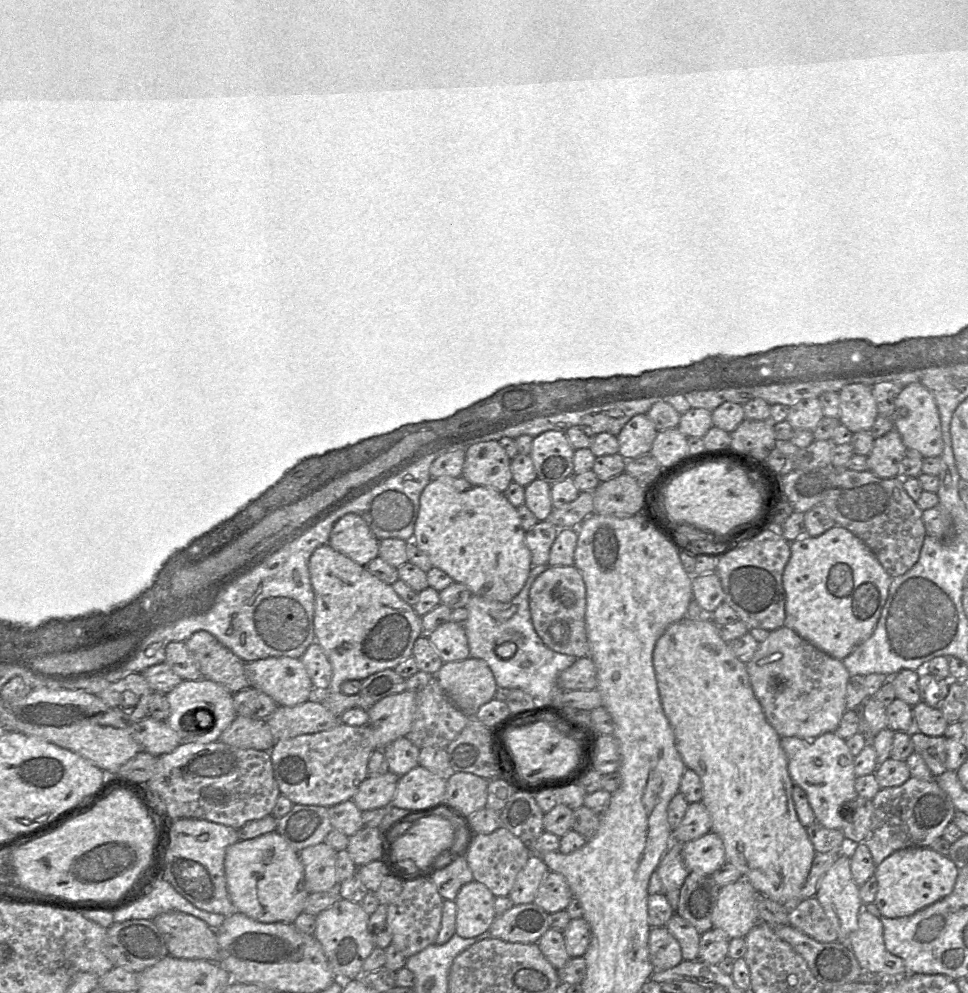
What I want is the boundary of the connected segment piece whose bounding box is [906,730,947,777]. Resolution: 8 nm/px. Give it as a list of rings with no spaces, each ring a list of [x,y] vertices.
[[[917,730],[906,733],[911,735],[914,752],[922,756],[935,777],[947,771],[946,739],[944,736],[928,736]]]

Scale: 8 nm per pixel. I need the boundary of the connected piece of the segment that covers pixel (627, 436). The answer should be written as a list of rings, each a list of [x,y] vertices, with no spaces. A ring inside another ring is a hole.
[[[646,414],[634,416],[616,436],[619,444],[618,453],[625,460],[650,454],[657,433],[653,422]]]

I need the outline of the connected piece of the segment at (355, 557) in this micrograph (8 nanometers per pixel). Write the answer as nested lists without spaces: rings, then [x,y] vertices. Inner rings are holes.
[[[353,513],[344,515],[335,523],[328,544],[361,566],[379,556],[380,541],[367,523]]]

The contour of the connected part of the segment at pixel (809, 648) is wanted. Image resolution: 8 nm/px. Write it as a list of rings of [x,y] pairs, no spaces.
[[[785,625],[771,631],[759,644],[746,668],[764,715],[780,737],[816,738],[827,732],[835,732],[847,711],[846,691],[850,674],[842,660],[826,654]]]

